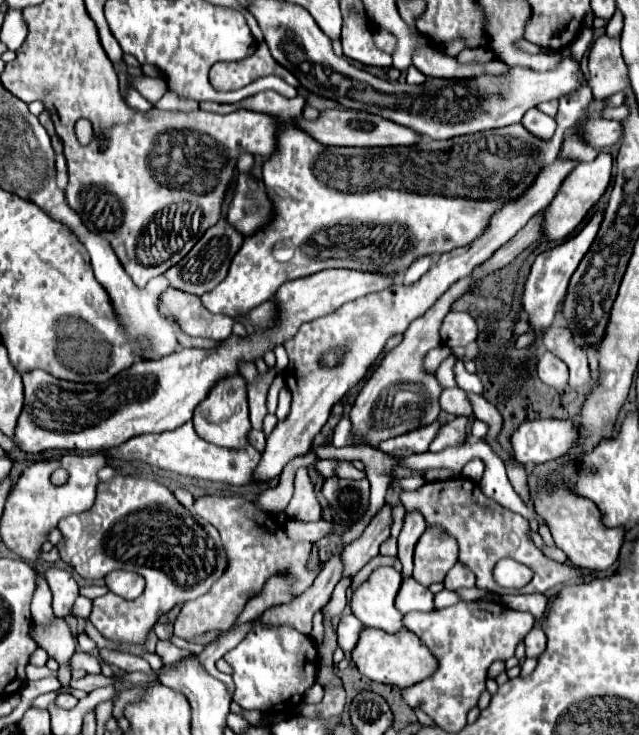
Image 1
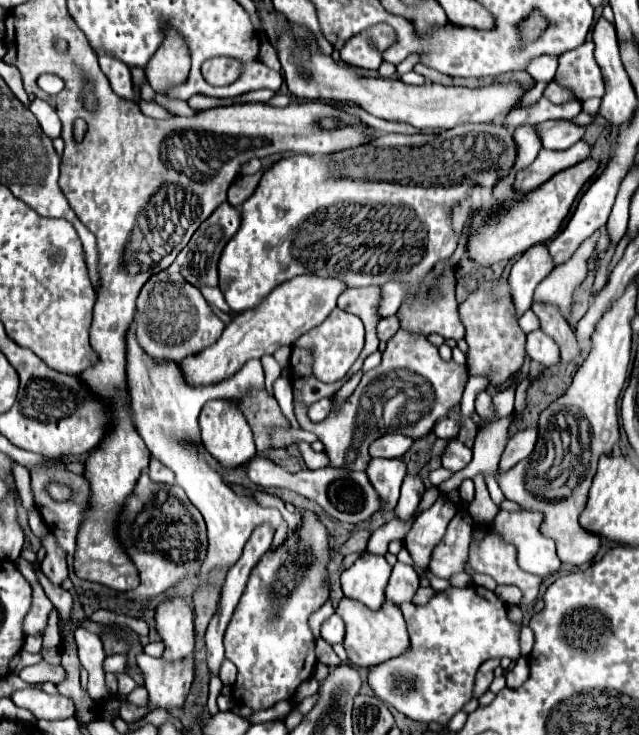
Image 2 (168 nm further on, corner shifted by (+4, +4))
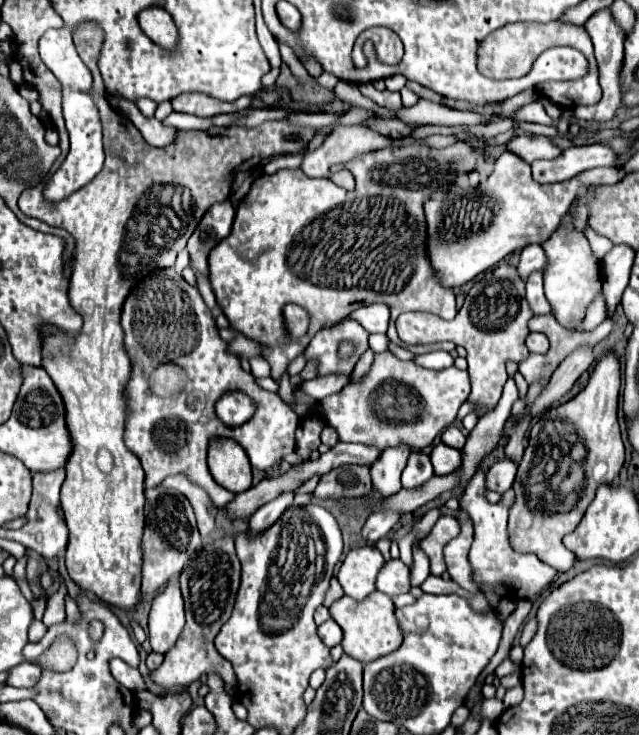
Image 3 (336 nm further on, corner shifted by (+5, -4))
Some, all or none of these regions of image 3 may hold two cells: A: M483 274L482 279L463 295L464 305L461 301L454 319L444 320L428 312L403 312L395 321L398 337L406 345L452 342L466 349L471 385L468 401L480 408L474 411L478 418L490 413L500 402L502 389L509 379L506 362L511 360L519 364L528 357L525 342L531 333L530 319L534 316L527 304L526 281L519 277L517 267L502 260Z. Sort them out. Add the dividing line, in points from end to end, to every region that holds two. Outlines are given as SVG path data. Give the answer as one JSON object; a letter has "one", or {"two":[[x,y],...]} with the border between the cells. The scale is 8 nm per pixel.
{"A":"one"}

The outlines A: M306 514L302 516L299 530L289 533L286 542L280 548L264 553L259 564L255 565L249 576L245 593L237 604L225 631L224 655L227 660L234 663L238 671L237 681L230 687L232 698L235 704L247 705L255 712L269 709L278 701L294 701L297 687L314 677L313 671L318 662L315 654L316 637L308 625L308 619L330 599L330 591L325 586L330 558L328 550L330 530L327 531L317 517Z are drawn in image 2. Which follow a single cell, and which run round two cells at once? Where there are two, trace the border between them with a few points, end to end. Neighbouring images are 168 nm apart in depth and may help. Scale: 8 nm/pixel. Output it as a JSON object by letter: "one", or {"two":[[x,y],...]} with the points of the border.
{"A":"one"}

